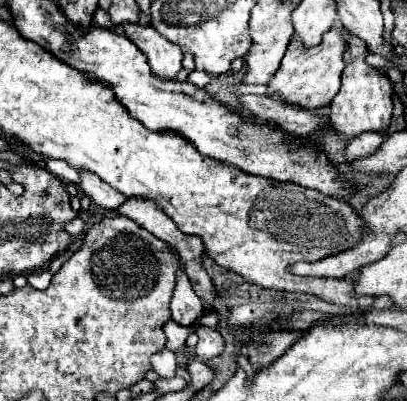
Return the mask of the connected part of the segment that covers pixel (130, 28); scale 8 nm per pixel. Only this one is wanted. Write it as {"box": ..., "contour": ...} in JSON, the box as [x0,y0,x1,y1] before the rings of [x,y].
{"box":[125,24,183,78],"contour":[[[125,24],[125,36],[143,50],[147,56],[147,62],[155,76],[159,78],[175,78],[177,72],[183,68],[183,52],[177,44],[169,42],[157,30],[153,30],[151,24]]]}

